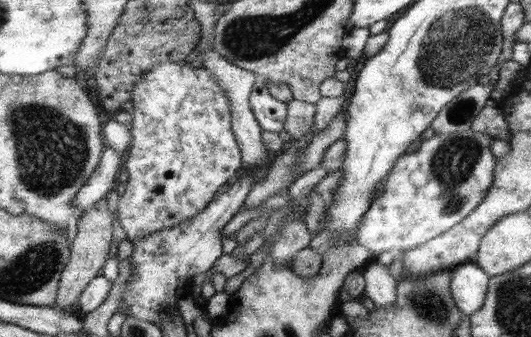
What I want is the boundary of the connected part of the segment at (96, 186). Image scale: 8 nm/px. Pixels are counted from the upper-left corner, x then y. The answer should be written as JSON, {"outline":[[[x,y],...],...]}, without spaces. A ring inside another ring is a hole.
{"outline":[[[112,147],[104,148],[99,164],[87,182],[76,191],[72,204],[78,210],[88,210],[97,200],[104,198],[107,192],[114,190],[120,165],[126,159],[126,152],[116,152]]]}

